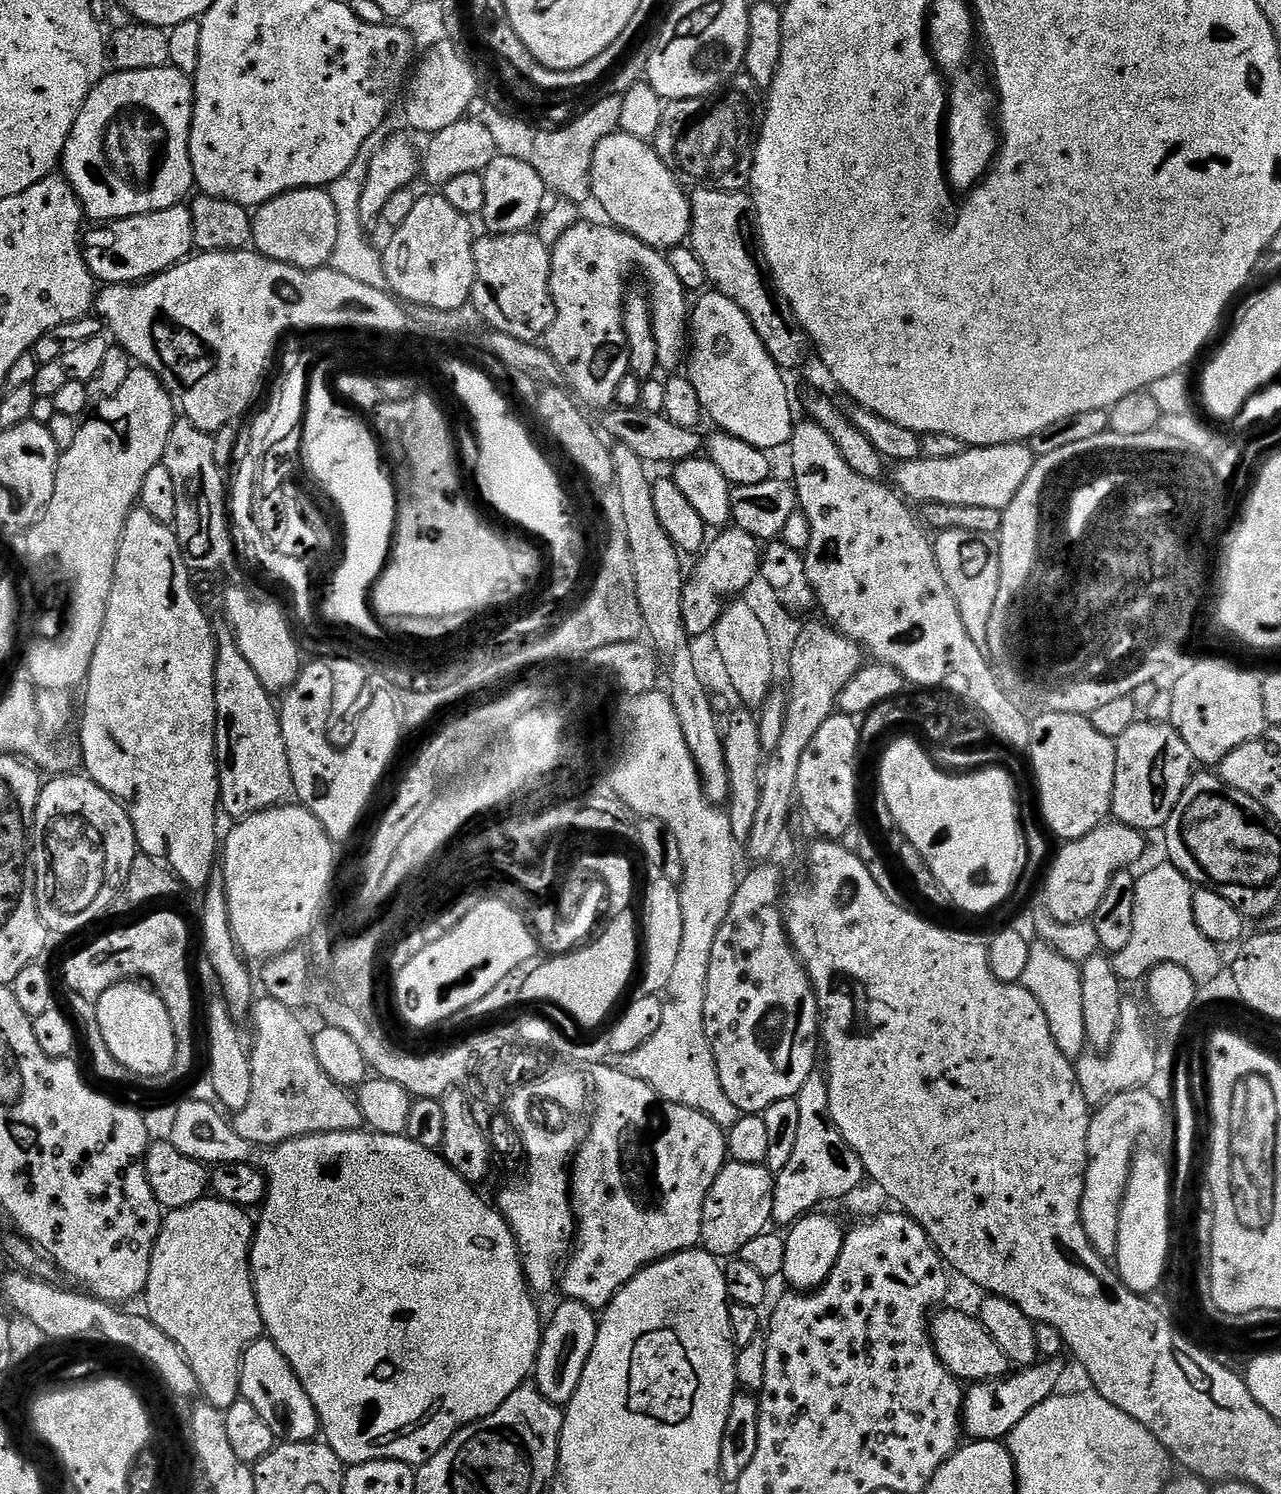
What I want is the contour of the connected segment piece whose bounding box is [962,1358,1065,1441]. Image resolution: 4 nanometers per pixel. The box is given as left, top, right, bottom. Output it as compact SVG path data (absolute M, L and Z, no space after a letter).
M1044 1358L1031 1366L1013 1371L1003 1380L973 1383L964 1394L963 1431L967 1435L969 1432L972 1440L1003 1441L1012 1433L1014 1426L1018 1426L1018 1422L1022 1422L1022 1418L1026 1418L1026 1414L1034 1410L1034 1406L1046 1402L1061 1391L1064 1362L1060 1358Z

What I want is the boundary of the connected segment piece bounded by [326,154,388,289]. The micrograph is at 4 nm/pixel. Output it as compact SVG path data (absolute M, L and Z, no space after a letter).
M361 154L360 157L338 178L334 183L329 184L326 191L334 202L334 209L338 216L338 240L334 246L334 252L330 266L338 274L346 274L346 278L354 278L354 282L366 282L366 286L375 288L388 288L388 279L384 273L384 258L381 249L368 244L366 230L362 226L360 207L362 206L362 192L368 178L369 157Z

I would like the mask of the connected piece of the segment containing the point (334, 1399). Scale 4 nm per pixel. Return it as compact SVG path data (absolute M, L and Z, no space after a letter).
M371 1130L323 1132L299 1136L265 1152L262 1171L268 1178L268 1195L259 1209L260 1220L258 1216L256 1237L252 1239L252 1281L267 1339L282 1350L298 1382L310 1394L320 1419L323 1443L338 1454L345 1466L375 1460L397 1460L413 1466L430 1462L463 1428L494 1414L514 1390L526 1383L536 1367L542 1316L540 1320L537 1297L524 1277L524 1261L511 1226L445 1162L443 1155L409 1140L407 1135L391 1136Z

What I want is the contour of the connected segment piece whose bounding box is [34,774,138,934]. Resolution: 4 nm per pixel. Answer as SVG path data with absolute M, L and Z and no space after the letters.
M60 774L43 785L40 790L40 798L36 807L36 819L34 826L42 826L46 818L54 818L56 814L78 814L84 812L108 838L106 848L108 848L108 888L104 888L104 894L100 896L98 904L90 908L86 914L78 916L76 920L82 920L78 924L78 934L83 933L85 929L92 926L96 919L100 918L105 912L107 913L112 907L112 903L118 899L120 893L124 890L124 883L128 880L130 866L134 866L134 858L138 855L136 846L136 835L132 819L128 817L128 808L116 800L102 786L98 786L87 775L79 774Z

